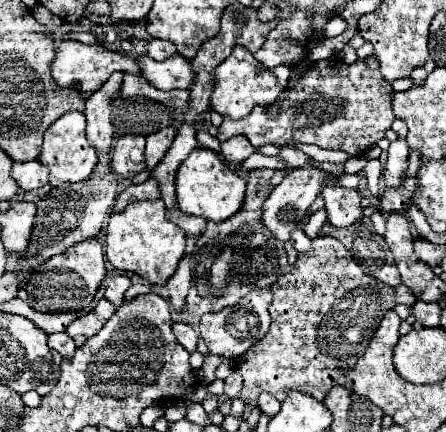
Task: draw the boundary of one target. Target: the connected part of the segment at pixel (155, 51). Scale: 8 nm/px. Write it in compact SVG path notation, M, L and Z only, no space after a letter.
M149 40L149 44L147 44L147 56L151 56L153 60L165 60L173 52L177 52L177 50L175 50L173 42L169 42L169 40Z

